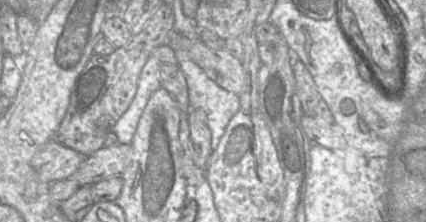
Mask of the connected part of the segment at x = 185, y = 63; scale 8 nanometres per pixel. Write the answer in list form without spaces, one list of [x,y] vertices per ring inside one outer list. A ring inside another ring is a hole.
[[[176,51],[178,66],[182,70],[189,94],[191,109],[201,109],[211,132],[211,148],[217,148],[227,125],[240,108],[239,95],[229,92],[214,81],[193,62],[187,51]]]

